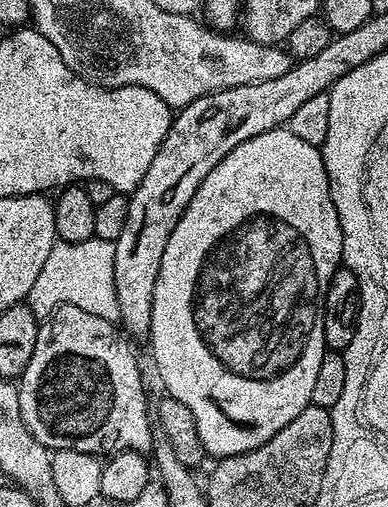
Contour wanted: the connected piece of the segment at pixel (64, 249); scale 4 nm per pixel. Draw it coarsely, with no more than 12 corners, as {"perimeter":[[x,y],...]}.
{"perimeter":[[58,241],[27,304],[75,304],[116,323],[115,248]]}

